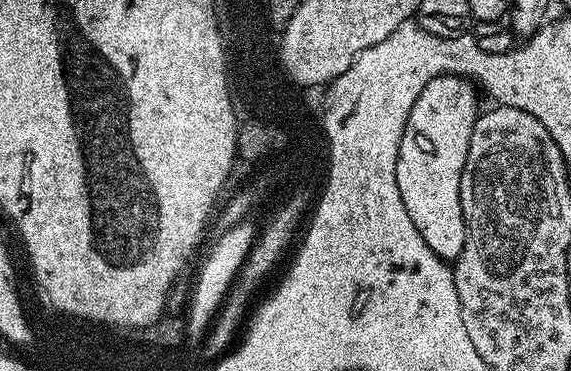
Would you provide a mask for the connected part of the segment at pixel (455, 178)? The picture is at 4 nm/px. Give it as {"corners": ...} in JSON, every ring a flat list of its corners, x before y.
{"corners":[[447,75,432,79,428,87,420,91,420,99,412,103,396,159,396,187,400,187,400,199,404,199,404,207,408,207,408,215,412,215,412,223,416,223,416,231,420,231,424,243,428,243,434,254,447,263,458,260,465,243,465,221,460,201,461,172,472,143,473,127,480,114,478,97,479,90,465,77]]}

